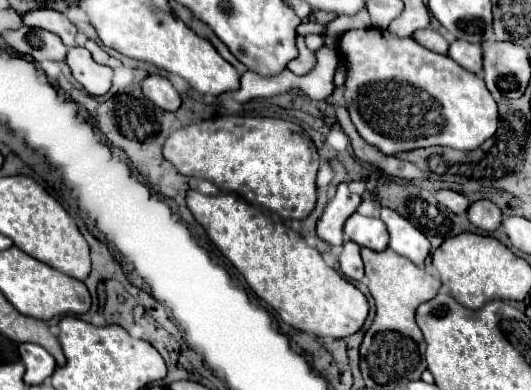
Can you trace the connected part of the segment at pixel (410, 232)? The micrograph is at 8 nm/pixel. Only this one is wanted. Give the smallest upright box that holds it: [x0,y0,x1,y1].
[380,207,430,265]

